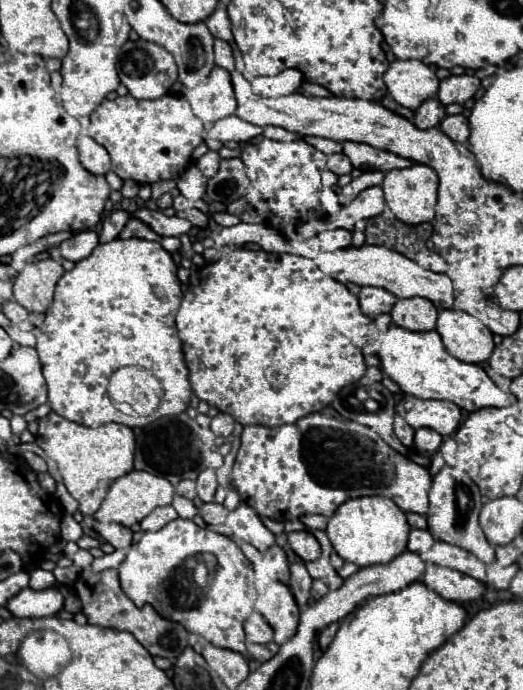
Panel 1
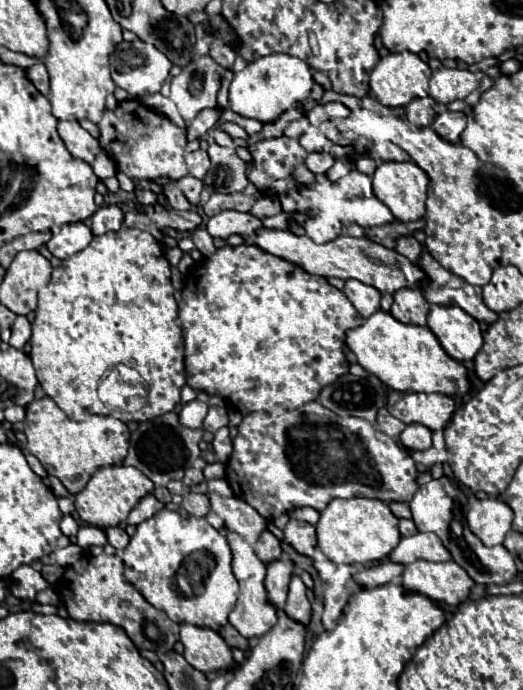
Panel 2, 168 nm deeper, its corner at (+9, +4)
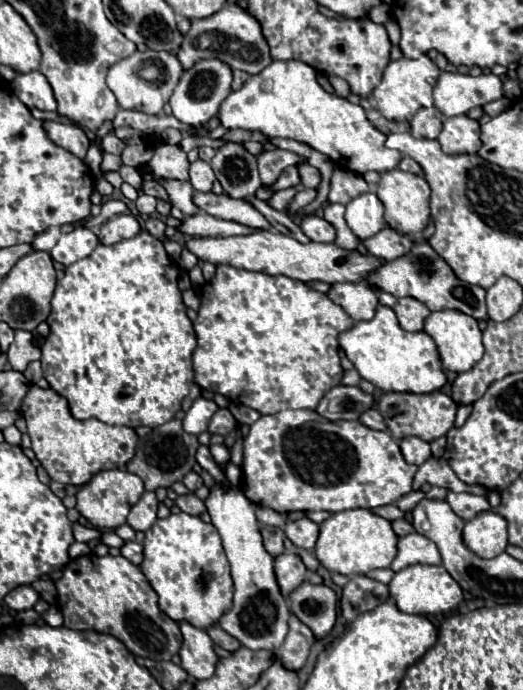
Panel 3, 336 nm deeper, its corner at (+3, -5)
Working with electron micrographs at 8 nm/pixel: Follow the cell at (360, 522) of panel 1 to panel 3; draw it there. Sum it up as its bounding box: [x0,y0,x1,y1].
[315,508,397,576]

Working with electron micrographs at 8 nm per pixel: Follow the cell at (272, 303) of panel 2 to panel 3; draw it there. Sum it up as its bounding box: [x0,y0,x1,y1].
[193,264,355,414]

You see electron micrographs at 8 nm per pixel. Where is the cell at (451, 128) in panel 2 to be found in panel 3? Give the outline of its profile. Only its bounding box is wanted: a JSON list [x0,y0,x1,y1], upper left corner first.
[441,116,481,154]

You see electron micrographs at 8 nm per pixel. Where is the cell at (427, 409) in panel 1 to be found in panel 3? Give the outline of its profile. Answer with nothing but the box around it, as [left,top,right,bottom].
[377,392,457,442]

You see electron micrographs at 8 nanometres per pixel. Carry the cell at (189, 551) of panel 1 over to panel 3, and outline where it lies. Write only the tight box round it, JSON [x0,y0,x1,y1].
[139,512,233,630]

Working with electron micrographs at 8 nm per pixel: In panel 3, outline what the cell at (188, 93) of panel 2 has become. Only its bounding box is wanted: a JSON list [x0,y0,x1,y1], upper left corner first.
[169,60,231,126]

